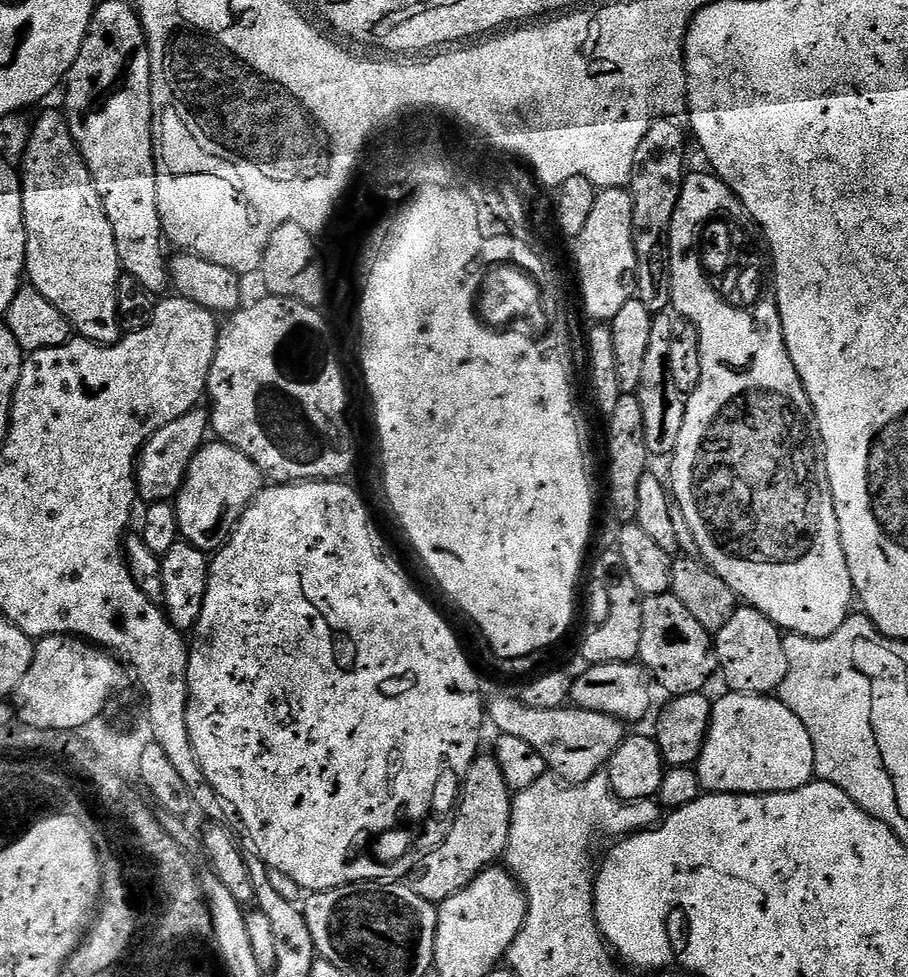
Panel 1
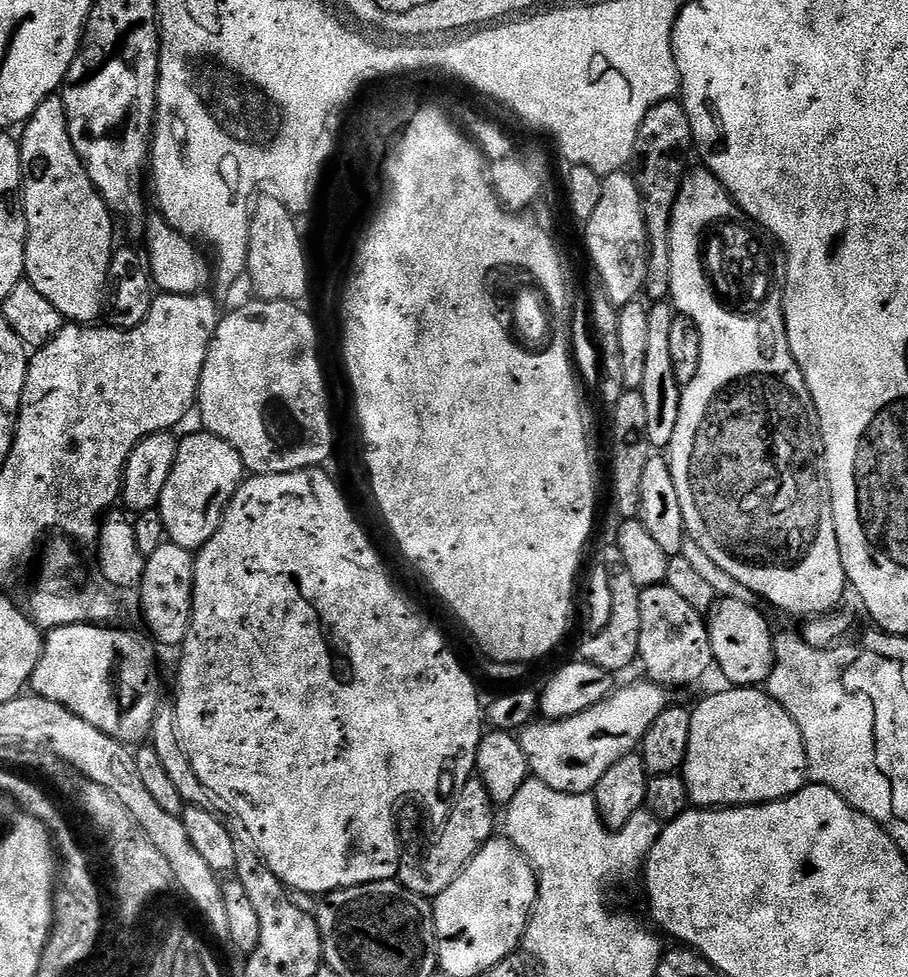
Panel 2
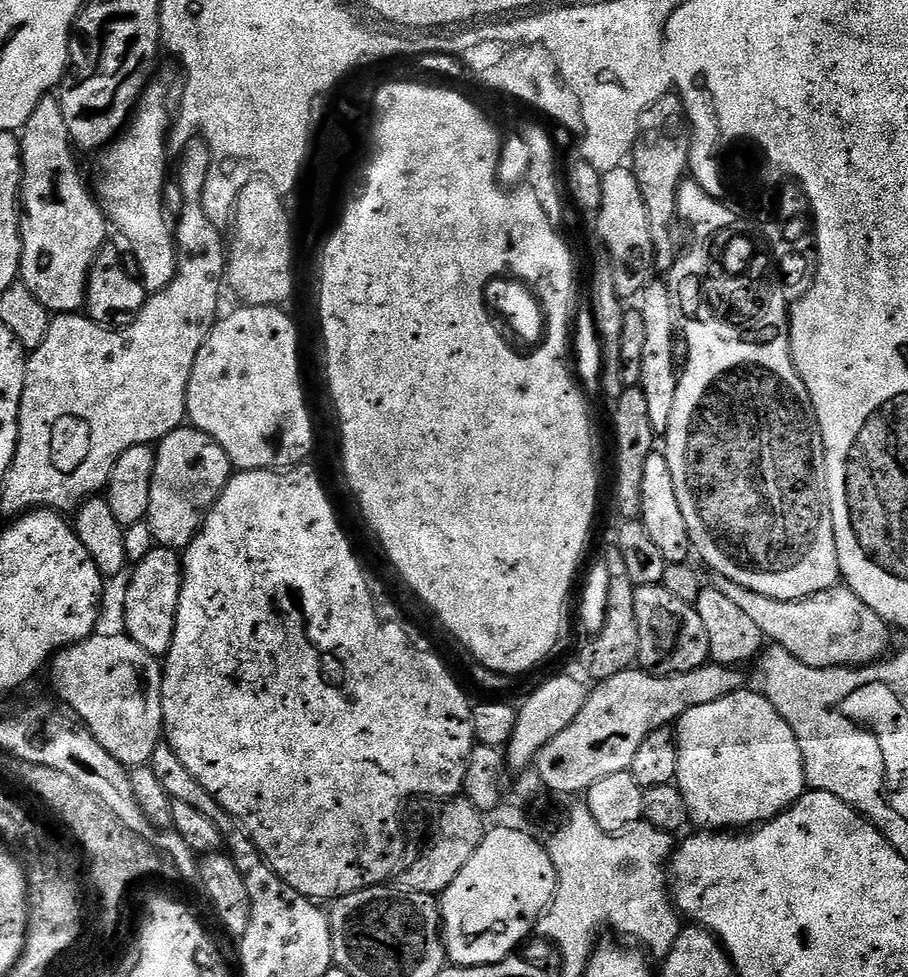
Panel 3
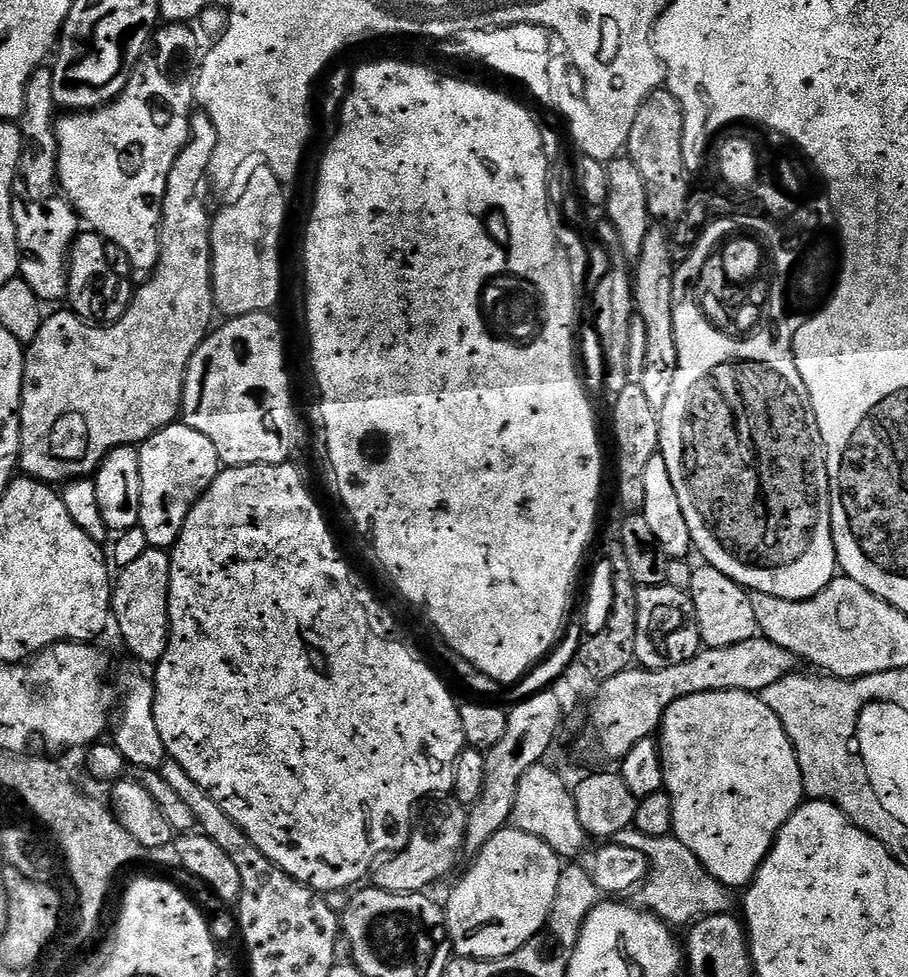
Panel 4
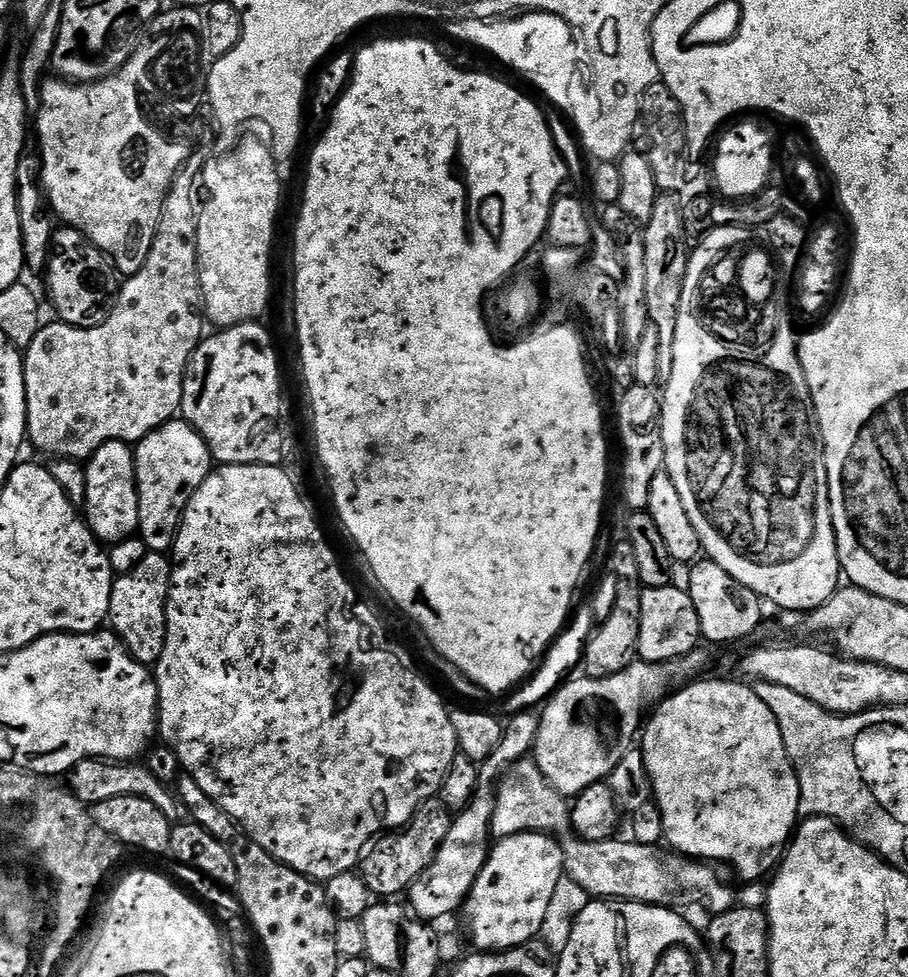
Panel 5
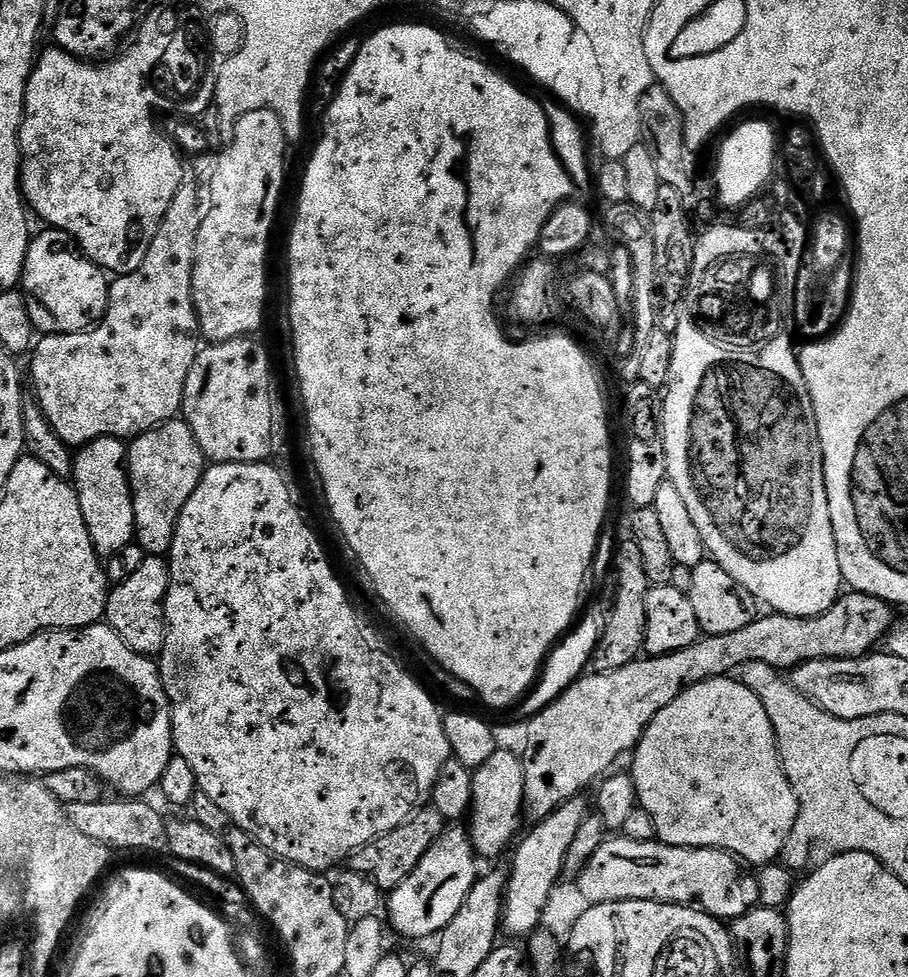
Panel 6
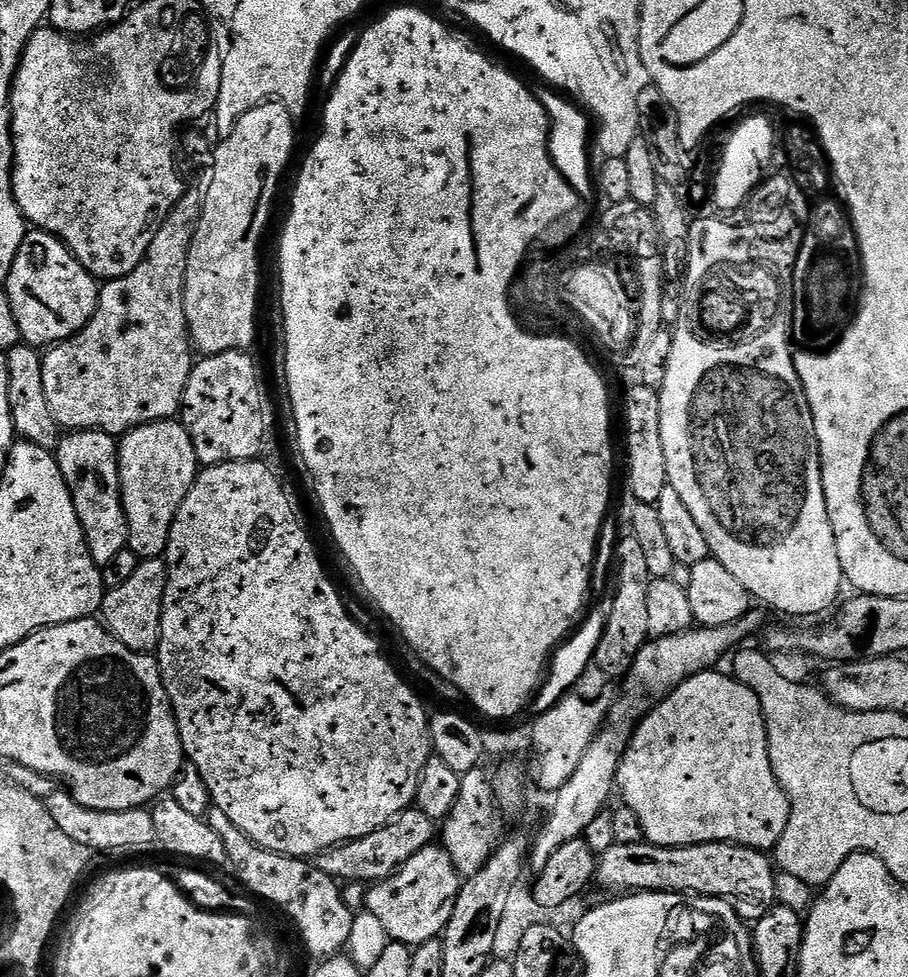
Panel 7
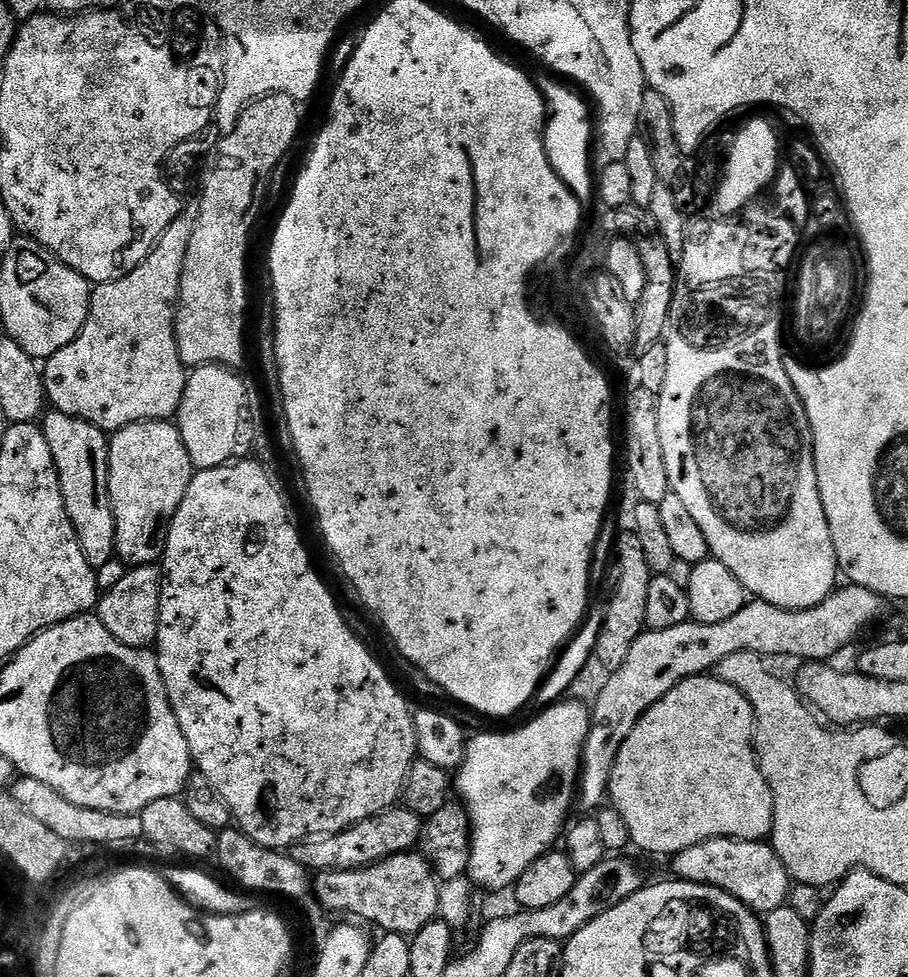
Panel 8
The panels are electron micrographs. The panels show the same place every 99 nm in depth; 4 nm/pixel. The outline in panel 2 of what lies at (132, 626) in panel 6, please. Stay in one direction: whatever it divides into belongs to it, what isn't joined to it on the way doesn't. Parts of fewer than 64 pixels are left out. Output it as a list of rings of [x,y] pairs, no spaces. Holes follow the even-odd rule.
[[[165,542],[154,550],[144,561],[144,574],[138,589],[140,595],[140,612],[144,615],[144,624],[148,627],[147,635],[157,645],[165,644],[168,648],[179,649],[188,636],[188,627],[192,624],[192,591],[194,590],[194,570],[196,562],[193,553],[186,551],[182,546]]]

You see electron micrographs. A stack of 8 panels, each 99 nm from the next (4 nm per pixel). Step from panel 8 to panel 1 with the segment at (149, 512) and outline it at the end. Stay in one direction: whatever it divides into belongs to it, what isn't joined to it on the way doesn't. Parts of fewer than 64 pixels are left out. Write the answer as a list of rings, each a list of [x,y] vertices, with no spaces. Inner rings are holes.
[[[205,443],[204,447],[198,450],[198,454],[192,458],[188,473],[184,479],[184,485],[180,487],[180,493],[176,495],[174,501],[183,543],[193,544],[198,550],[209,554],[219,552],[228,543],[237,522],[242,518],[242,514],[266,484],[260,467],[250,458],[246,458],[246,454],[242,454],[238,449],[230,447],[229,444],[215,443]]]

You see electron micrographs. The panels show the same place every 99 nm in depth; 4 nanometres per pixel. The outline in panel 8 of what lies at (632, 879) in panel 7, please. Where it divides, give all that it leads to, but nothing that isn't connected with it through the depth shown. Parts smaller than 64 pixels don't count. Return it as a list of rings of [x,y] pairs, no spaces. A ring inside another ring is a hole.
[[[707,840],[671,857],[671,875],[677,880],[714,886],[734,894],[751,912],[767,914],[789,903],[794,881],[771,843],[764,840]]]

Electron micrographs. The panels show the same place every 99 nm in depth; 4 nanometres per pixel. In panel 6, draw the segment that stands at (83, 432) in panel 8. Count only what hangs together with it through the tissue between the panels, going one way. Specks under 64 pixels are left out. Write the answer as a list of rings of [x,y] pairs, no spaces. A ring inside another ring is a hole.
[[[103,436],[85,444],[75,453],[70,480],[82,506],[82,518],[86,518],[86,530],[90,530],[90,542],[94,542],[94,550],[99,556],[110,557],[122,550],[122,546],[135,541],[134,502],[132,488],[128,484],[126,444],[123,439]]]

